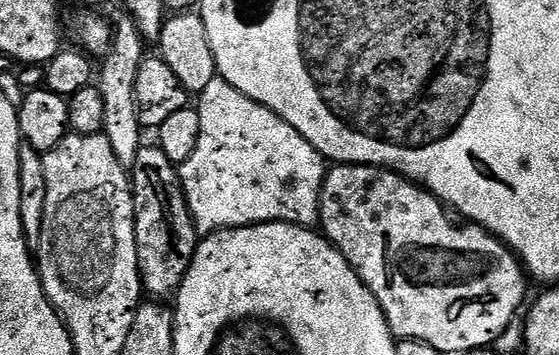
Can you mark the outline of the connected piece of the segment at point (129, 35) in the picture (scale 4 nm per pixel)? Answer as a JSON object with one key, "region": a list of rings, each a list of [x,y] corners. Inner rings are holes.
{"region":[[[121,16],[120,22],[115,22],[112,35],[112,47],[103,58],[104,66],[98,69],[98,88],[106,102],[106,123],[104,124],[104,136],[110,139],[110,147],[114,147],[114,155],[126,167],[136,162],[138,151],[142,148],[140,133],[142,126],[138,119],[138,107],[136,106],[136,80],[138,79],[138,67],[144,62],[146,56],[146,42],[132,18]]]}

